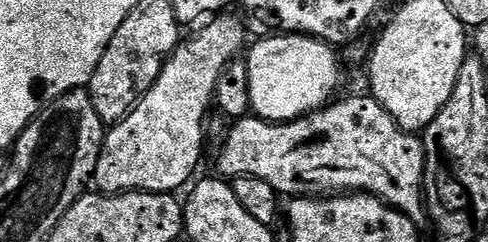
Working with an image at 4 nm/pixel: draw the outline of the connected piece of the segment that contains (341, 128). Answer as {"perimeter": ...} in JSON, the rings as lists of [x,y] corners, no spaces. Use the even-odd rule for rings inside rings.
{"perimeter":[[[370,94],[355,95],[352,99],[340,98],[320,111],[291,123],[270,123],[267,119],[248,117],[234,120],[235,127],[222,136],[223,148],[219,151],[218,174],[230,181],[237,177],[261,177],[283,197],[330,197],[348,193],[375,195],[378,199],[405,213],[416,225],[425,219],[423,174],[425,157],[423,141],[418,134],[401,129],[393,117]]]}

